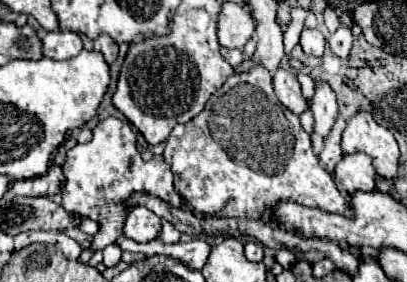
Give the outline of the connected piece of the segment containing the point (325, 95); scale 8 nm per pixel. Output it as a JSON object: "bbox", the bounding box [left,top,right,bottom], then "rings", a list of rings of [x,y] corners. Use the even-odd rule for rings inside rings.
{"bbox":[310,84,338,138],"rings":[[[316,84],[316,94],[312,98],[310,110],[314,112],[314,134],[326,138],[338,118],[336,94],[332,92],[332,88],[328,88],[328,84]]]}

